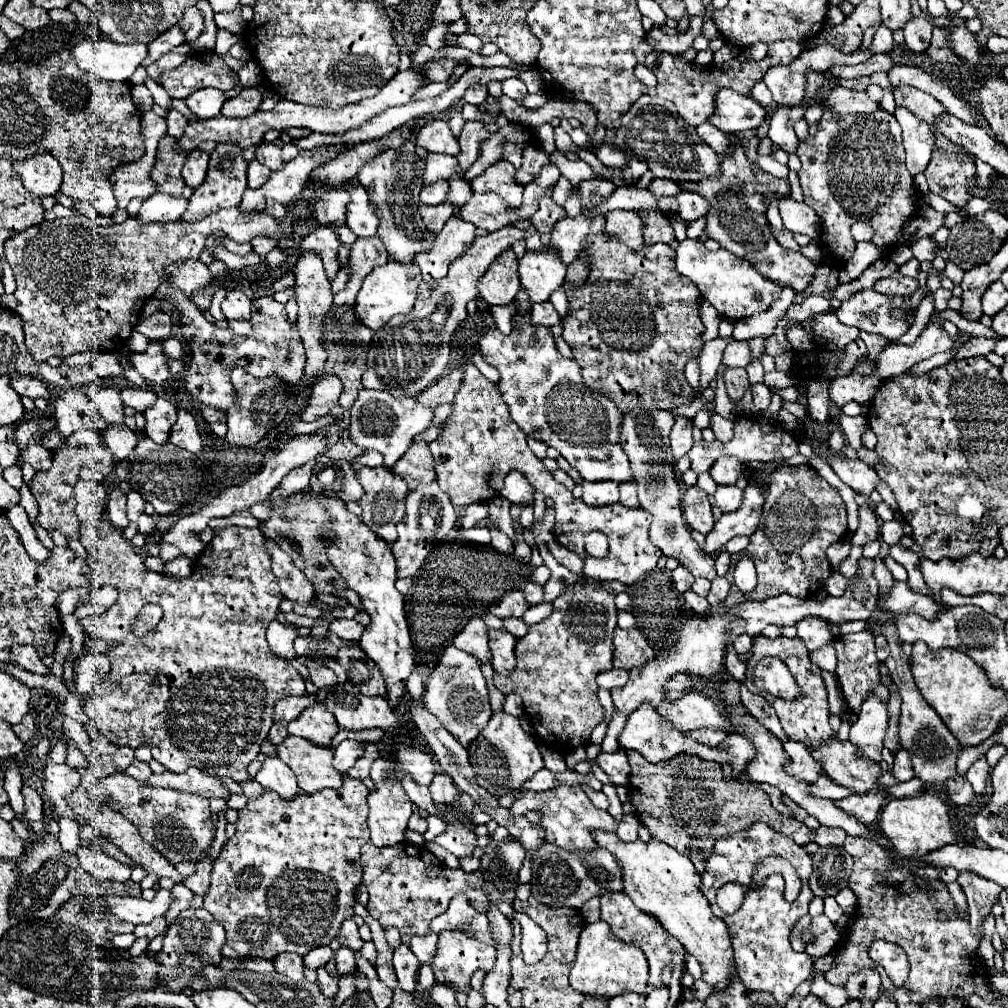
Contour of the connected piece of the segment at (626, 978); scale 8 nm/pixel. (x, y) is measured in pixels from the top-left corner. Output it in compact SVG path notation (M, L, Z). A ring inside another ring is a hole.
M602 920L586 924L582 928L576 960L570 970L572 988L590 996L614 998L624 992L644 992L646 982L648 982L648 960L644 952L638 950L638 946L618 940L618 936L614 936L610 926L606 926L606 922Z

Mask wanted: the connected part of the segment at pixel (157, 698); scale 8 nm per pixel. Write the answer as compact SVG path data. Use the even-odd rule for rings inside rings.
M102 520L96 526L96 536L86 544L86 550L88 550L88 566L92 568L92 586L106 586L108 584L108 586L118 588L118 600L114 602L114 606L108 612L104 612L100 616L86 616L86 618L80 620L80 624L84 626L84 630L88 632L88 636L104 638L104 640L108 640L112 644L110 652L106 654L110 658L112 670L104 678L104 682L100 684L100 688L96 692L92 692L92 698L86 704L88 716L96 722L96 730L100 730L106 738L108 736L122 736L122 744L124 746L130 746L130 748L136 748L138 744L148 742L152 746L154 760L158 760L162 766L166 766L166 770L176 772L176 774L186 772L188 768L196 766L196 768L202 768L202 772L212 774L212 776L218 776L218 778L226 776L226 778L232 778L234 782L248 780L246 768L258 756L260 742L268 736L268 730L272 726L272 716L274 716L274 704L280 698L290 696L292 692L304 692L306 690L304 688L304 678L298 674L298 670L292 668L290 664L286 664L284 660L280 660L268 648L268 642L266 642L266 628L276 618L278 606L284 600L284 596L282 596L282 592L278 588L278 580L272 576L270 556L266 556L266 552L262 552L262 532L258 528L240 528L240 526L230 526L230 528L224 528L224 530L216 530L212 542L202 550L202 556L198 556L198 560L194 560L194 564L192 564L194 566L194 572L188 578L176 578L176 576L166 576L166 574L148 570L144 566L142 556L138 556L134 552L134 548L124 538L124 534L118 528L114 528L110 522L106 522L106 520ZM152 602L162 606L162 610L164 610L162 620L146 636L134 636L132 624L134 624L138 612L142 610L142 606L152 604Z

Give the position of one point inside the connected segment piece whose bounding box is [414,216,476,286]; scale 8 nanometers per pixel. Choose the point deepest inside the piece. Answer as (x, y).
(451, 243)

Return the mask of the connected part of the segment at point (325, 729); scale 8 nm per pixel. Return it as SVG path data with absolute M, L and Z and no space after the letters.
M314 702L304 708L296 720L288 724L288 734L302 736L320 746L330 746L332 736L338 732L338 722L324 702Z

